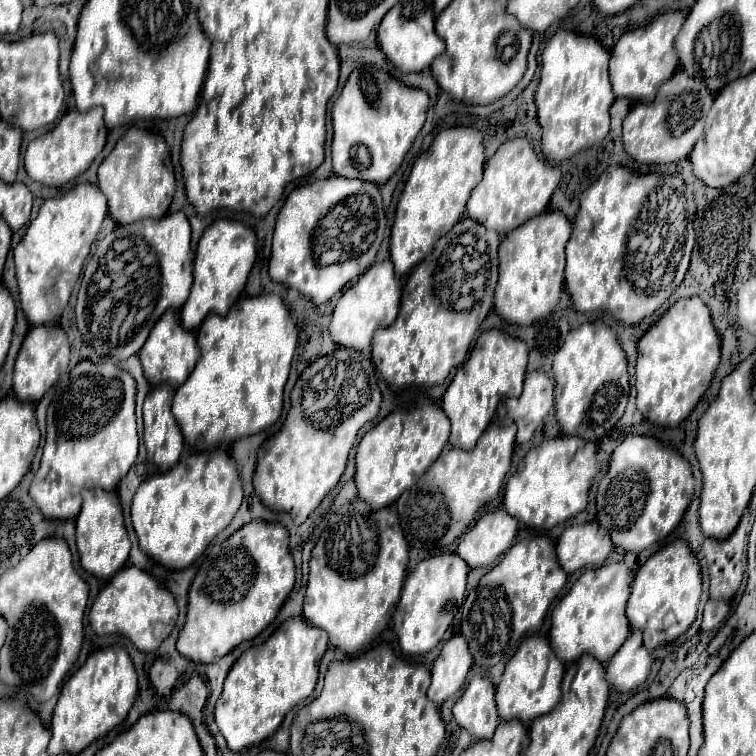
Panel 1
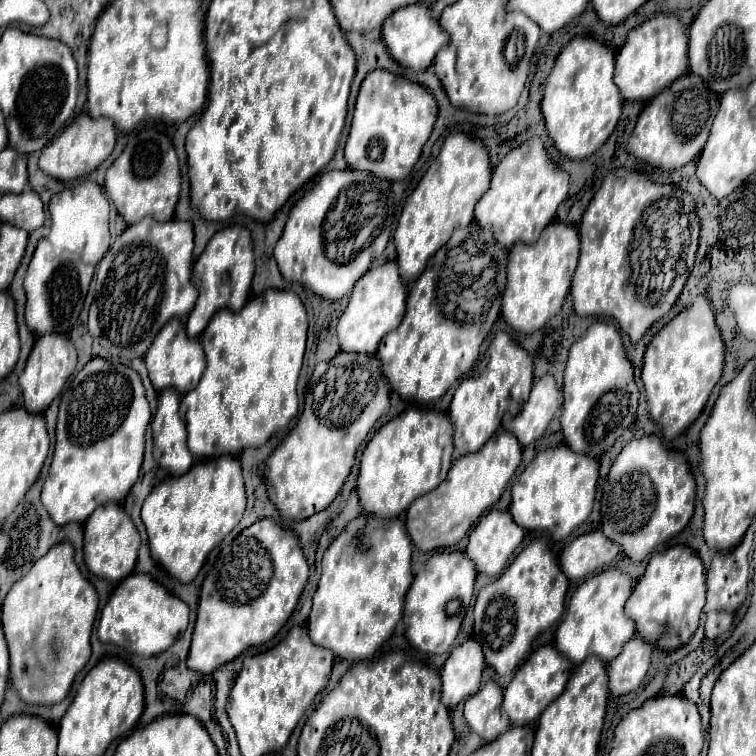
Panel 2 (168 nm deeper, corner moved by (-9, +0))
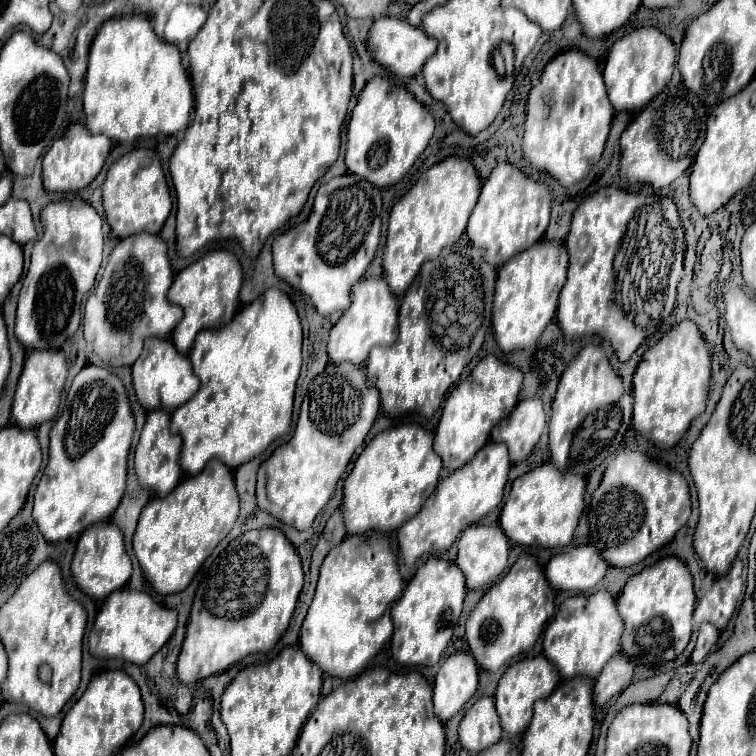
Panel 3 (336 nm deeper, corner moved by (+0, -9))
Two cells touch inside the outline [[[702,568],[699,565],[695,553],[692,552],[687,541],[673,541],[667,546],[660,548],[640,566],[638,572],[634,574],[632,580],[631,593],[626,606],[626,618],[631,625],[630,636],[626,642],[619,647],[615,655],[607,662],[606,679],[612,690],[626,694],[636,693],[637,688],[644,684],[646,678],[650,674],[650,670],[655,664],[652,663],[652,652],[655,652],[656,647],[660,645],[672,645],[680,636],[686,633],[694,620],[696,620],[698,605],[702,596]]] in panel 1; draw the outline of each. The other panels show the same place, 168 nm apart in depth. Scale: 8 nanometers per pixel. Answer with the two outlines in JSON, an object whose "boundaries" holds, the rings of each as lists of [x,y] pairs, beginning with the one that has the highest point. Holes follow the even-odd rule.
{"boundaries":[[[[677,540],[656,550],[634,574],[625,615],[631,630],[643,633],[646,649],[655,652],[660,645],[672,645],[696,620],[703,592],[702,571],[687,541]]],[[[631,630],[626,642],[605,666],[607,683],[612,690],[623,694],[626,694],[626,691],[630,691],[627,694],[636,693],[655,665],[650,655],[653,653],[646,649],[643,633]]]]}

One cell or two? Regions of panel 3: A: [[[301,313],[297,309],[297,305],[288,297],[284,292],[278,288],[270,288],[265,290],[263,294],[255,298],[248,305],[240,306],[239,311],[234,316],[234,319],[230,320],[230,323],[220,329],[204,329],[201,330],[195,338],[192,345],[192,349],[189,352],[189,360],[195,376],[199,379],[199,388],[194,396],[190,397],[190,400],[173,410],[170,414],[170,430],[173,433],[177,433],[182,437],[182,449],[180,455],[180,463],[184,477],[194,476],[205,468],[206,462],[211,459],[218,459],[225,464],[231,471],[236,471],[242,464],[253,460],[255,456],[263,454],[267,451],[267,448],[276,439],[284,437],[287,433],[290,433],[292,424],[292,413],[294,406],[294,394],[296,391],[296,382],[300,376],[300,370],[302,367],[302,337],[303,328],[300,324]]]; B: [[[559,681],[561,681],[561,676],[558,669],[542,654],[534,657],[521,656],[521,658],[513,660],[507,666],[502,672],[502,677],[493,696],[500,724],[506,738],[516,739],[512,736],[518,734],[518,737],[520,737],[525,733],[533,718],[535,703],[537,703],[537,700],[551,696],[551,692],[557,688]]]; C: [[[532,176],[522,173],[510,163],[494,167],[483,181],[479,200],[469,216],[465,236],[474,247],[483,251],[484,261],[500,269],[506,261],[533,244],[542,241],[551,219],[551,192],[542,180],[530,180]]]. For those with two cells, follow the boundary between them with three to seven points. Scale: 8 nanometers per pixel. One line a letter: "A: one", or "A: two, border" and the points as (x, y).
A: one
B: one
C: one

